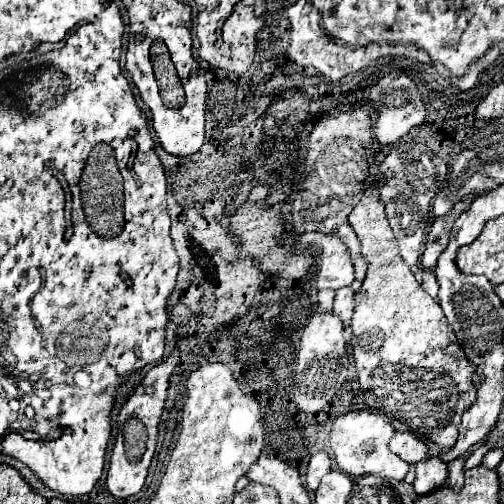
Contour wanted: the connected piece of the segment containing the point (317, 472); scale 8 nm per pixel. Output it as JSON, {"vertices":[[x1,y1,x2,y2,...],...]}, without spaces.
{"vertices":[[319,452,315,456,311,456,309,468,307,468,307,488,309,490,317,490,321,478,331,470,331,460,327,456,327,452]]}

